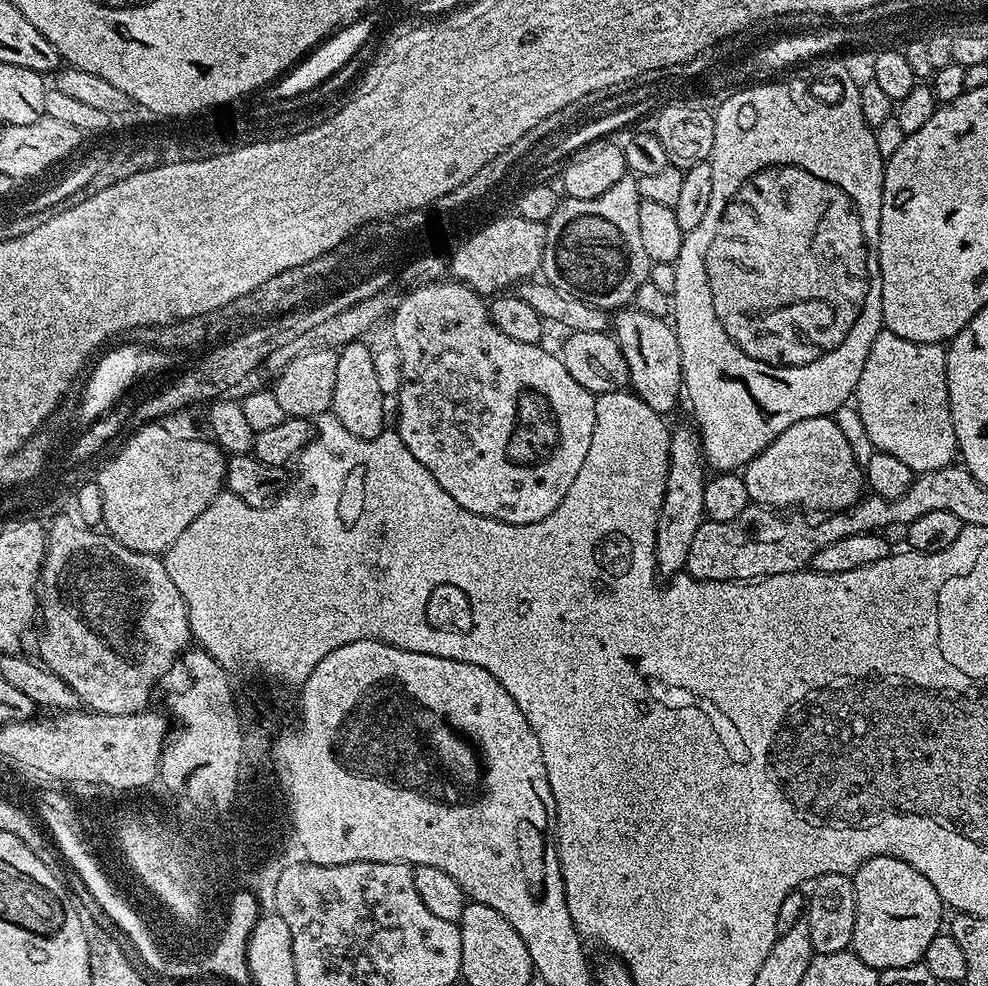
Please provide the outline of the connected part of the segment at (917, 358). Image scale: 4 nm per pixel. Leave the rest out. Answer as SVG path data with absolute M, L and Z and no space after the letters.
M887 330L879 332L870 346L870 354L866 354L866 366L862 366L862 378L858 378L854 393L855 404L860 424L873 444L871 447L878 452L894 454L894 458L910 466L913 474L942 470L957 459L954 422L948 401L948 353L944 344L910 342Z

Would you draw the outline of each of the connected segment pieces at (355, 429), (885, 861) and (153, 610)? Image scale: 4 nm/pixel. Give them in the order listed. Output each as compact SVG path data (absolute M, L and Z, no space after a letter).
M363 339L353 340L352 343L345 344L339 349L338 370L334 370L334 398L330 412L331 415L338 418L338 422L342 422L342 426L346 426L346 430L350 430L350 434L354 434L363 440L373 440L386 431L386 424L384 424L384 388L380 385L380 372L376 369L376 360L372 357L371 350L364 343Z
M893 856L870 858L856 869L852 885L856 891L856 917L851 951L877 970L921 963L926 946L942 932L940 919L946 905L938 890L914 866Z
M60 516L46 528L46 543L44 546L44 564L40 567L40 579L38 581L38 628L40 624L40 657L39 663L47 668L49 672L58 674L74 694L78 694L81 705L85 709L121 716L122 714L134 714L145 711L149 707L148 699L152 696L152 687L171 670L177 667L178 661L193 643L192 627L188 621L188 608L184 605L182 594L178 586L174 586L174 578L166 570L163 559L151 552L139 552L130 550L103 531L95 527L81 526L75 519L67 520Z

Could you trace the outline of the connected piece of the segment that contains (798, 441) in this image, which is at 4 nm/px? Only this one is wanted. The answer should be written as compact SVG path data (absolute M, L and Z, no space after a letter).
M819 416L794 422L790 430L782 430L766 450L744 465L742 475L749 501L773 510L817 508L820 514L853 508L866 492L864 469L861 461L856 461L847 434L834 421L832 416Z

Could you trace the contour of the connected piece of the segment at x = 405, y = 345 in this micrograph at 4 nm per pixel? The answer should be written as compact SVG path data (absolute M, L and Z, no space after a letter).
M451 278L437 280L421 288L413 288L405 296L404 301L396 307L390 317L392 336L396 339L396 352L400 355L400 397L396 404L400 413L396 416L394 430L406 442L406 450L434 474L434 482L458 502L466 510L474 514L482 514L491 520L507 524L529 524L546 518L546 514L554 514L558 510L558 502L566 498L566 490L570 490L574 478L578 478L578 470L582 470L582 462L586 462L586 453L590 450L590 438L594 438L594 422L596 421L596 396L586 386L578 386L574 378L562 363L555 351L547 352L540 344L527 344L510 338L510 334L502 334L498 326L494 326L492 315L488 313L485 297L475 292L468 284L461 284Z

